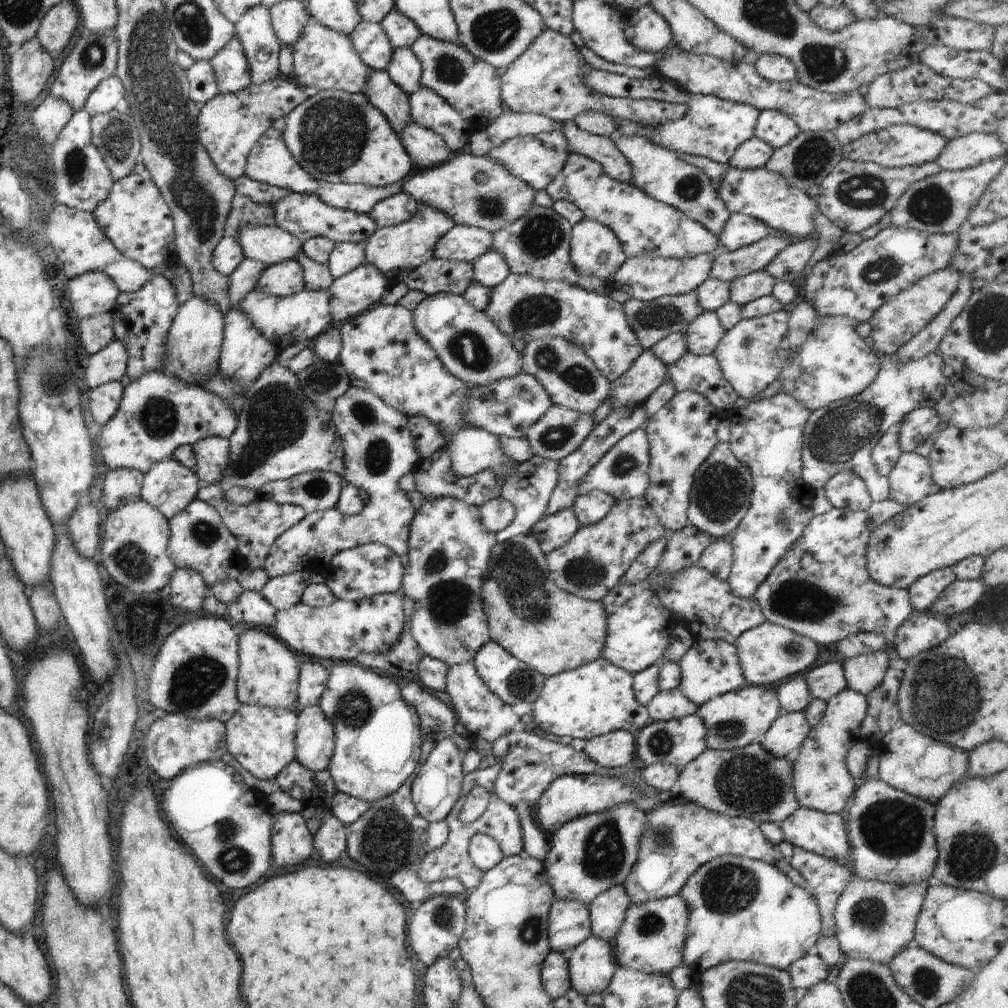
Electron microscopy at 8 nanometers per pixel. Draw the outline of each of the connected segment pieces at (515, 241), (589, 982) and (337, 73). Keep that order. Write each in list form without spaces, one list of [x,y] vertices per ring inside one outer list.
[[[534,205],[524,216],[491,234],[492,249],[503,256],[505,264],[509,266],[509,273],[533,276],[539,280],[565,280],[567,284],[575,284],[587,292],[609,295],[612,292],[611,275],[603,279],[585,276],[585,274],[579,274],[571,265],[567,253],[571,228],[571,224],[555,214],[551,208]]]
[[[587,936],[566,955],[570,984],[579,994],[600,994],[617,966],[612,948],[597,936]]]
[[[307,16],[301,35],[290,47],[292,52],[293,80],[297,86],[317,88],[319,91],[344,91],[361,93],[370,69],[357,57],[350,39],[345,34],[321,26],[313,16]]]

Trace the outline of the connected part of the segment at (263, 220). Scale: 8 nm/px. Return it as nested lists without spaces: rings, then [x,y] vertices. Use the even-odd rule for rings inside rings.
[[[233,194],[230,203],[231,213],[226,219],[224,237],[234,237],[237,224],[259,224],[260,226],[276,226],[273,220],[273,210],[265,204],[255,204],[243,194]]]

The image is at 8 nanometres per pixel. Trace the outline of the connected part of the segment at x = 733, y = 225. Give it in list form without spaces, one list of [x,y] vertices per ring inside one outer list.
[[[731,213],[719,234],[718,243],[721,249],[733,251],[758,242],[771,232],[769,226],[765,226],[761,220],[741,213]]]

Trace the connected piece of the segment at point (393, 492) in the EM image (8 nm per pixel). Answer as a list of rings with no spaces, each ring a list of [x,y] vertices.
[[[349,386],[335,398],[329,418],[341,438],[345,481],[364,490],[369,501],[357,515],[345,516],[335,508],[306,514],[269,548],[262,565],[269,579],[309,568],[315,570],[319,565],[325,566],[335,554],[366,543],[387,546],[397,556],[406,554],[409,524],[415,511],[399,489],[398,480],[411,473],[420,456],[407,429],[406,417],[371,392]]]

